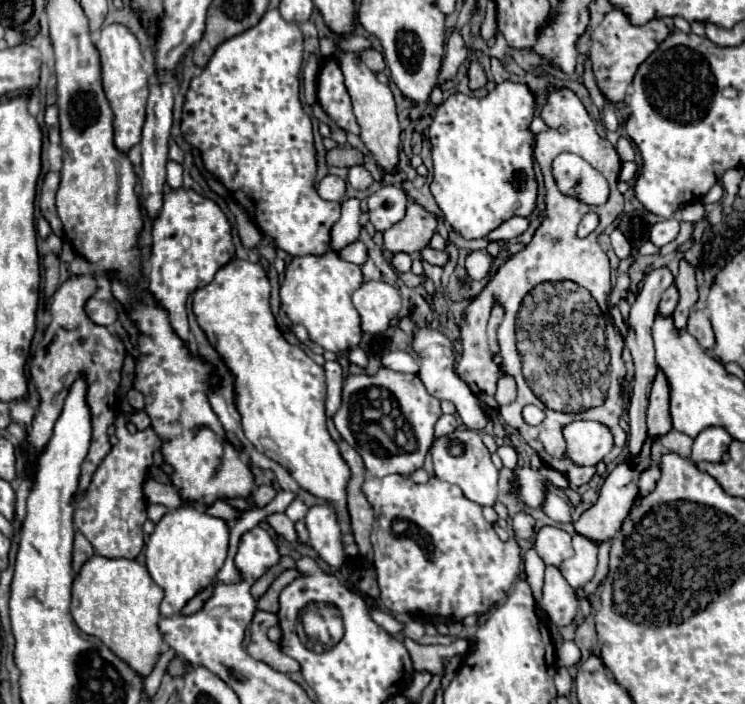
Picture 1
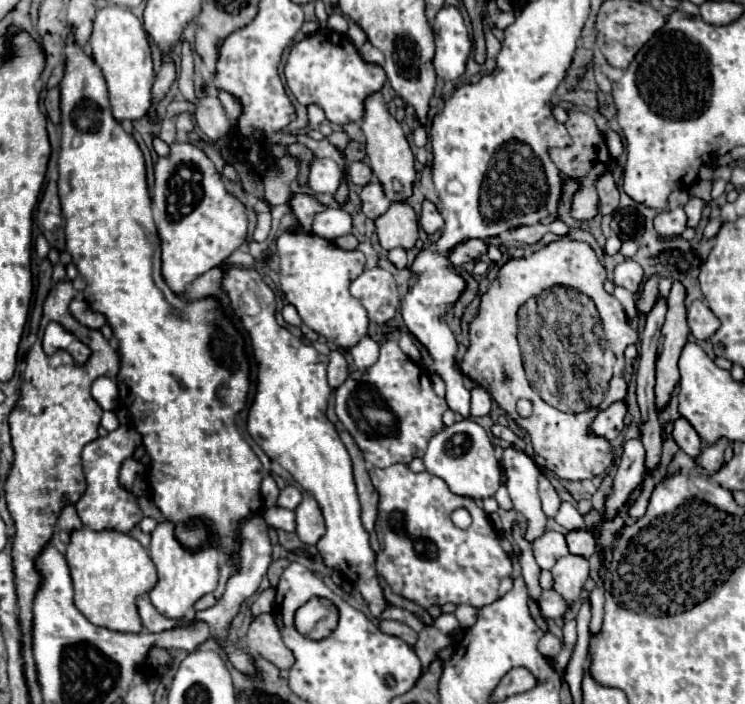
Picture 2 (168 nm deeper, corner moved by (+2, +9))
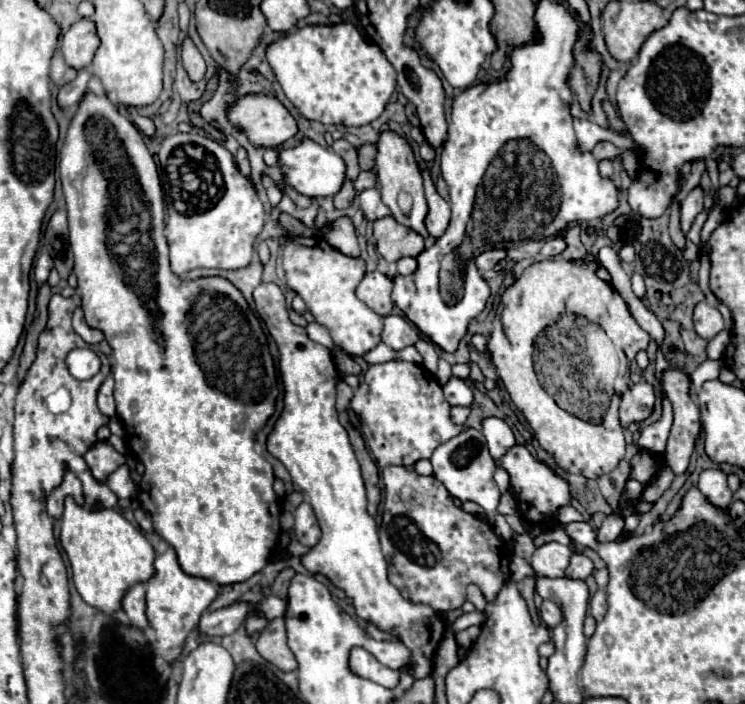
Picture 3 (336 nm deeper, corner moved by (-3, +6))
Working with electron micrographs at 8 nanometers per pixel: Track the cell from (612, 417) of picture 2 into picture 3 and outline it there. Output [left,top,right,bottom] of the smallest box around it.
[619,380,655,424]

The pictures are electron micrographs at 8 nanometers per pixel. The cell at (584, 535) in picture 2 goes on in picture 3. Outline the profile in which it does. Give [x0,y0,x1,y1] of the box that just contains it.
[565,554,593,580]

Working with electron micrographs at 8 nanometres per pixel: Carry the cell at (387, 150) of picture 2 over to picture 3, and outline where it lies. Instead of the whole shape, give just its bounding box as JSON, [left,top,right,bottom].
[375,130,429,236]

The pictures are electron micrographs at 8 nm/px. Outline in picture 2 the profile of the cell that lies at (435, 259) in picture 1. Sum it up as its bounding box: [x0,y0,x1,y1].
[450,239,486,267]

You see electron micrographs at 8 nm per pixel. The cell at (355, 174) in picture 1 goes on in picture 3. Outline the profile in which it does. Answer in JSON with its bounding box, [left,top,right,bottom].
[355,172,377,192]

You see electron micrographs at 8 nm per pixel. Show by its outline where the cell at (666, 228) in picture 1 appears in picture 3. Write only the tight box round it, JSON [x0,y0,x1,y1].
[681,186,705,232]

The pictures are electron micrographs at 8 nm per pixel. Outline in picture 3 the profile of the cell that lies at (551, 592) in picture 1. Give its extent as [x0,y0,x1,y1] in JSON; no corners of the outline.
[539,600,563,628]

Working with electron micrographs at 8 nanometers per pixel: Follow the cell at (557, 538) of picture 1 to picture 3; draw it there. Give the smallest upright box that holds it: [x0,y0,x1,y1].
[531,542,571,578]

